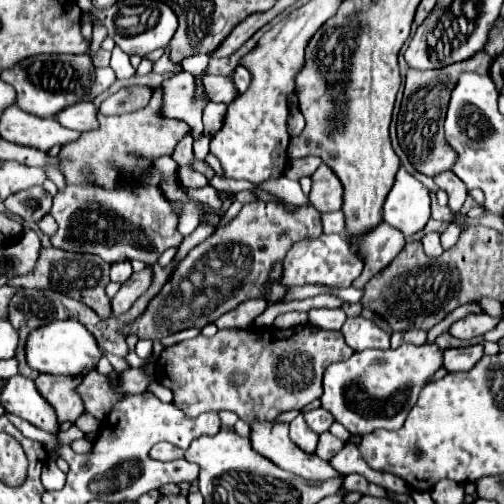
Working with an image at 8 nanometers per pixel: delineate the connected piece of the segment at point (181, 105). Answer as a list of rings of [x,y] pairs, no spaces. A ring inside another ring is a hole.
[[[189,72],[175,74],[173,78],[163,82],[163,116],[173,116],[177,120],[185,120],[193,128],[193,140],[203,136],[203,122],[201,122],[201,112],[205,104],[209,102],[209,94],[203,90],[201,96],[195,96],[195,78]]]

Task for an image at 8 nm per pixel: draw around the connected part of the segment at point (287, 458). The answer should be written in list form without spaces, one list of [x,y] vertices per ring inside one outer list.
[[[253,422],[251,430],[253,448],[275,462],[279,468],[311,482],[323,482],[341,476],[327,460],[321,460],[319,456],[303,452],[299,446],[295,446],[289,440],[287,424]]]

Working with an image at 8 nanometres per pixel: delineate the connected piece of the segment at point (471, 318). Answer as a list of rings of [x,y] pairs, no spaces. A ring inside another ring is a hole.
[[[469,314],[463,320],[455,322],[449,330],[455,338],[473,338],[473,336],[483,336],[485,332],[493,330],[497,326],[497,318],[491,318],[489,314]]]

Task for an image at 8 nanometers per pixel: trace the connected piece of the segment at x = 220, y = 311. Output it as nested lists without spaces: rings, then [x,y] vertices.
[[[255,200],[243,204],[229,224],[219,226],[177,264],[161,292],[149,300],[147,308],[135,320],[125,324],[123,334],[159,342],[161,338],[187,328],[203,328],[251,298],[281,302],[289,288],[281,280],[269,278],[273,264],[281,262],[293,244],[315,240],[319,234],[323,234],[321,218],[313,206],[301,206],[295,214],[287,214],[275,202]]]

